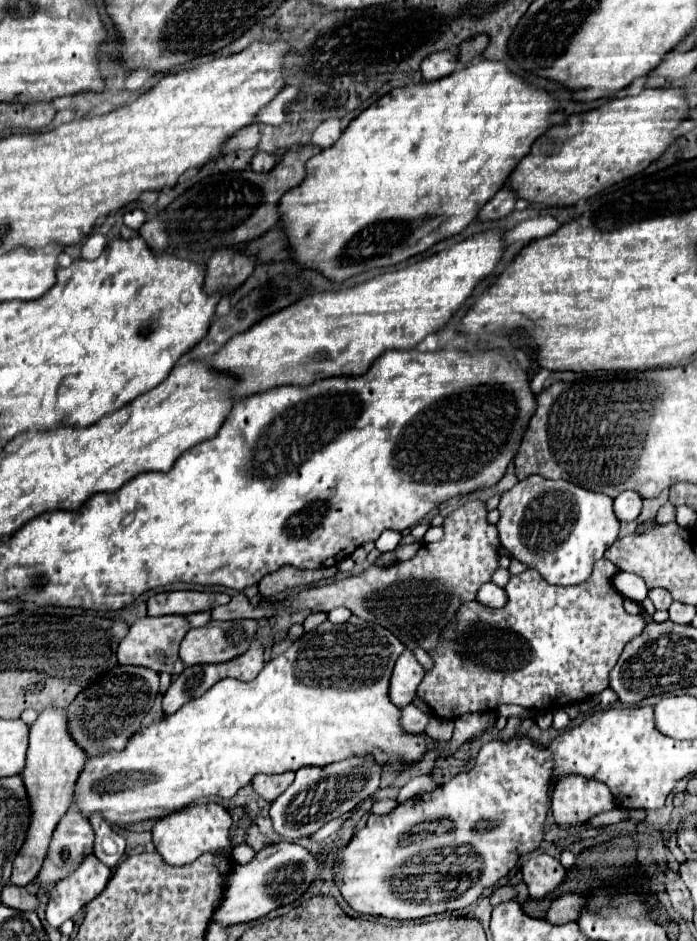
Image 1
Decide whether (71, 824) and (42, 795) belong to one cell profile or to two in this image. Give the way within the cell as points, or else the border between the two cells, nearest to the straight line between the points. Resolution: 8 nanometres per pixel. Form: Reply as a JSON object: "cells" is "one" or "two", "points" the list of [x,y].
{"cells":"two","points":[[35,883],[36,877],[40,874],[44,864],[44,859],[48,854],[52,835],[58,823],[66,814],[66,811],[73,804]]}

